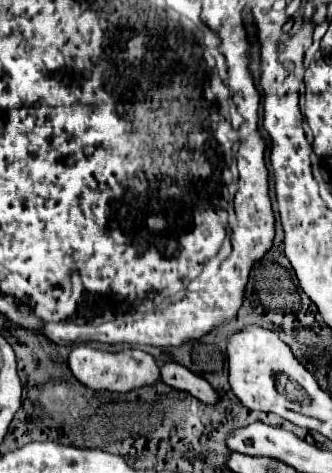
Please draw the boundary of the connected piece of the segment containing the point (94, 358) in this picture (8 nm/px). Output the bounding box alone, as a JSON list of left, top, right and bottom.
[69,348,161,392]

